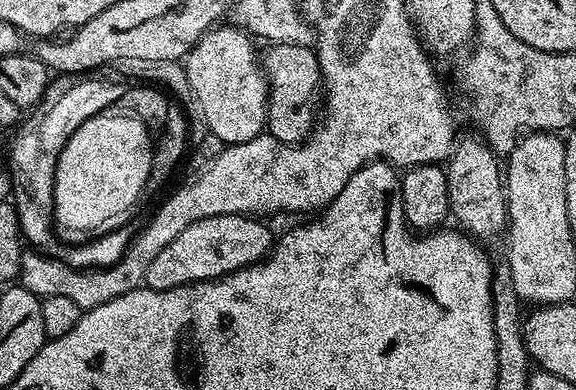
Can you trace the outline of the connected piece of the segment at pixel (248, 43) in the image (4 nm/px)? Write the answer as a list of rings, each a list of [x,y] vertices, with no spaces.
[[[215,27],[204,33],[201,40],[187,54],[185,64],[189,75],[189,87],[195,96],[194,104],[199,105],[200,111],[203,112],[203,121],[207,124],[206,132],[217,135],[217,139],[221,139],[224,146],[228,146],[245,143],[264,132],[267,124],[267,91],[257,53],[255,57],[256,42],[238,27],[219,28]]]

